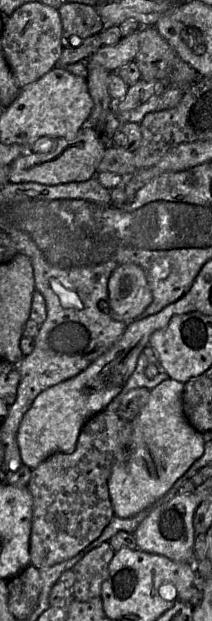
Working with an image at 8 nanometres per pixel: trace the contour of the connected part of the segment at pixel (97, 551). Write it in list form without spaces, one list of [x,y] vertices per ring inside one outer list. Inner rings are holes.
[[[108,542],[88,552],[71,569],[75,575],[72,595],[75,600],[89,601],[100,597],[102,583],[108,576],[115,551]]]

